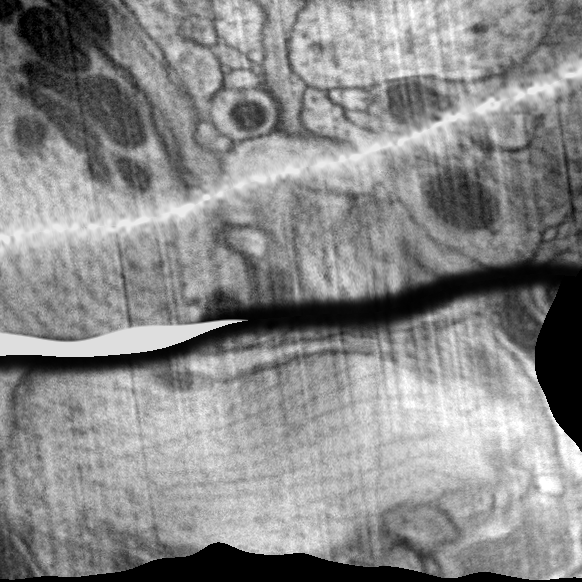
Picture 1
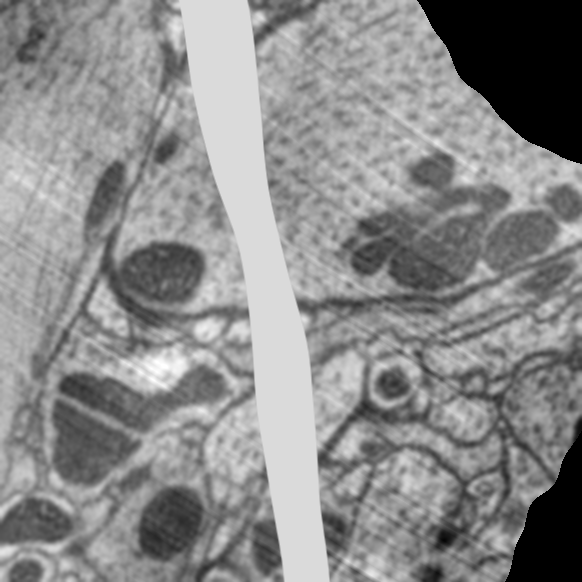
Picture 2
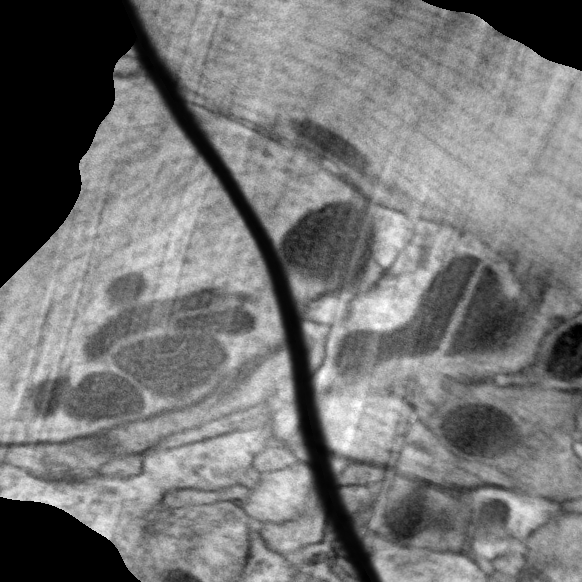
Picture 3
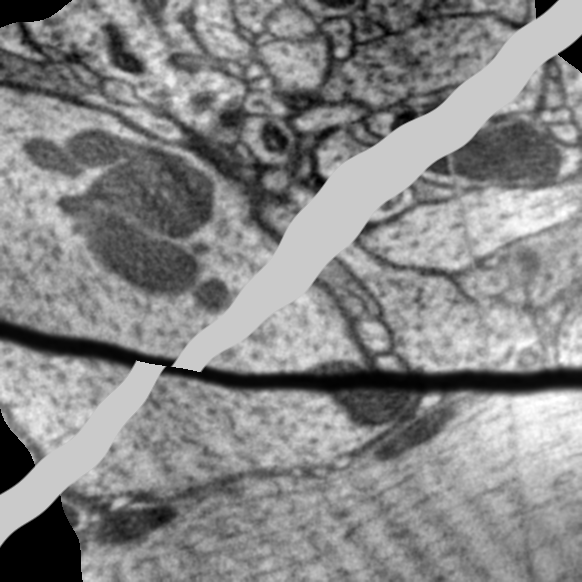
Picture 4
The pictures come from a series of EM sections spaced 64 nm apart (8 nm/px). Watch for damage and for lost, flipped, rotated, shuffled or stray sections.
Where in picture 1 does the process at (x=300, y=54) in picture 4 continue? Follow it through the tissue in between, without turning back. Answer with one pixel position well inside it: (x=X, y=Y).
(x=238, y=23)

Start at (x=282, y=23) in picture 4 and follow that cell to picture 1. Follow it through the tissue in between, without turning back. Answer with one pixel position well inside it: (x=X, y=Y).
(x=281, y=4)

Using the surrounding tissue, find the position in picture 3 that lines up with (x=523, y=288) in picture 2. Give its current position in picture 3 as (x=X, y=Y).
(x=132, y=437)

